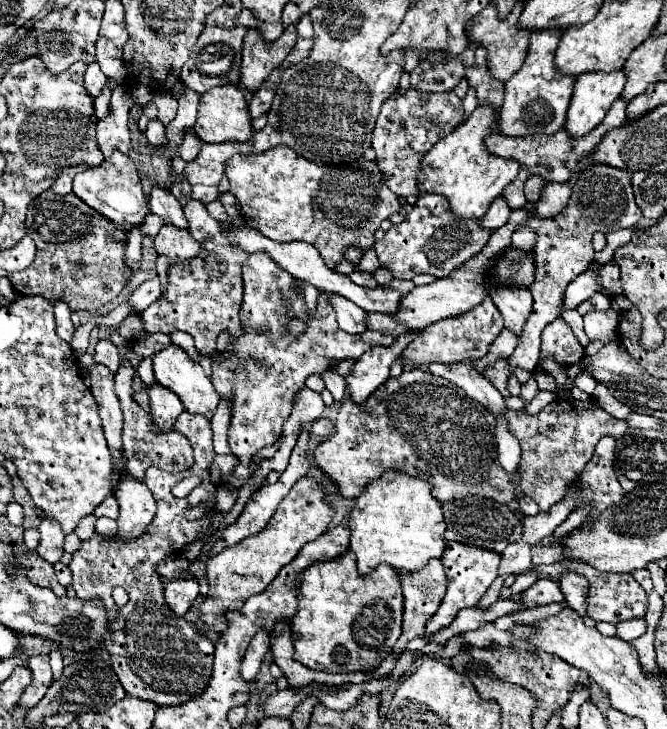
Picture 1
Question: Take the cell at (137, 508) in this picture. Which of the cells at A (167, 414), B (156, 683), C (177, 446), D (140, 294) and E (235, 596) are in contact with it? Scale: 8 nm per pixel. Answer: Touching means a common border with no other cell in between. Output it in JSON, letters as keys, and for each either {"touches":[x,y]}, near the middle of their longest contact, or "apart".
{"A":"apart","B":{"touches":[150,521]},"C":{"touches":[134,477]},"D":"apart","E":"apart"}

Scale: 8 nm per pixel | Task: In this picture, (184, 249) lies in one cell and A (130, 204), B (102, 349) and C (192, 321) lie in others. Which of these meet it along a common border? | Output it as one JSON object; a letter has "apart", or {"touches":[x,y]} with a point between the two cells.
{"A":"apart","B":"apart","C":{"touches":[195,254]}}

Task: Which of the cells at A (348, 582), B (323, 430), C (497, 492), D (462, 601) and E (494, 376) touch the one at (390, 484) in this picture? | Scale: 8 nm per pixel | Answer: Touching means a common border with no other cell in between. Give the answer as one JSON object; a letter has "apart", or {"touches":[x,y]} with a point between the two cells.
{"A":{"touches":[373,570]},"B":"apart","C":{"touches":[406,474]},"D":{"touches":[444,550]},"E":"apart"}

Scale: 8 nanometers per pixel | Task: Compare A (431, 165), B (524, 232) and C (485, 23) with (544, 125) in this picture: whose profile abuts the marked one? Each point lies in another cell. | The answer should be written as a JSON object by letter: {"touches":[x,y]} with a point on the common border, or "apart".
{"A":{"touches":[498,121]},"B":"apart","C":{"touches":[524,58]}}

